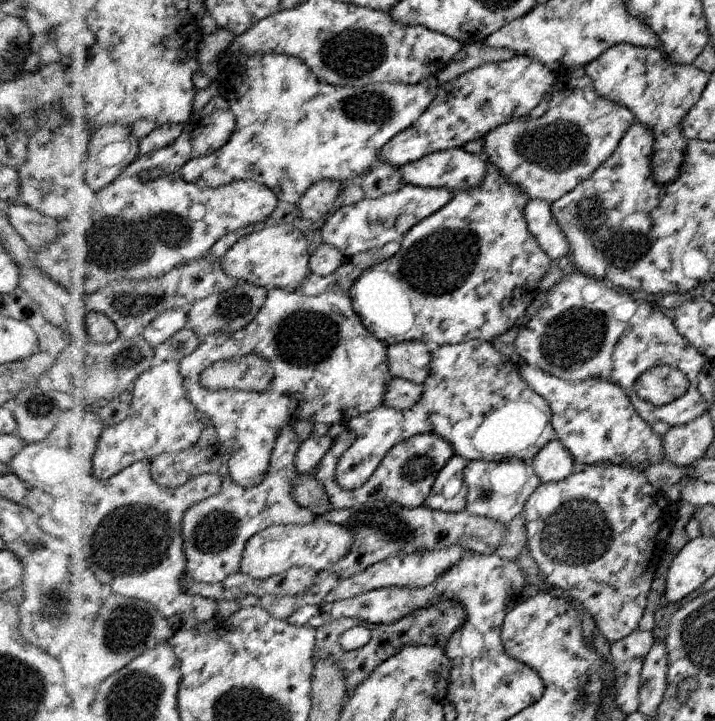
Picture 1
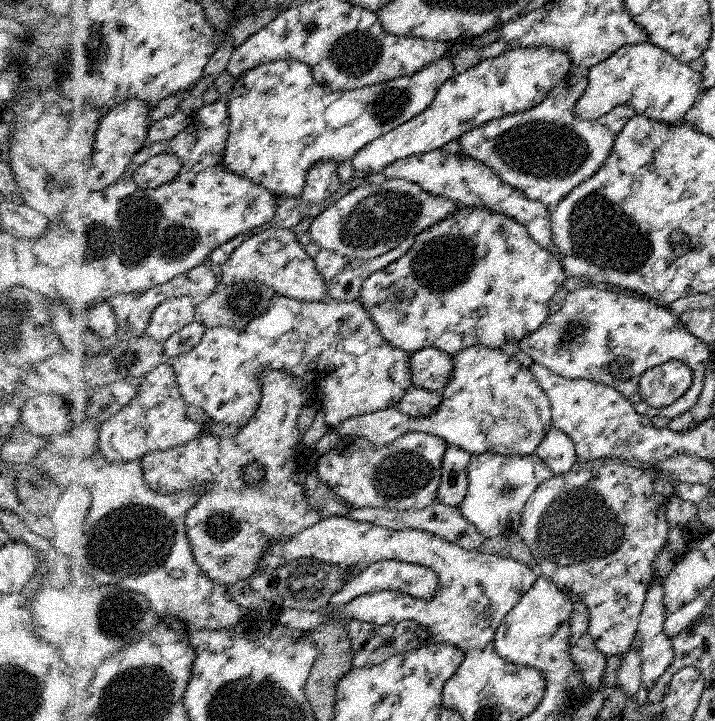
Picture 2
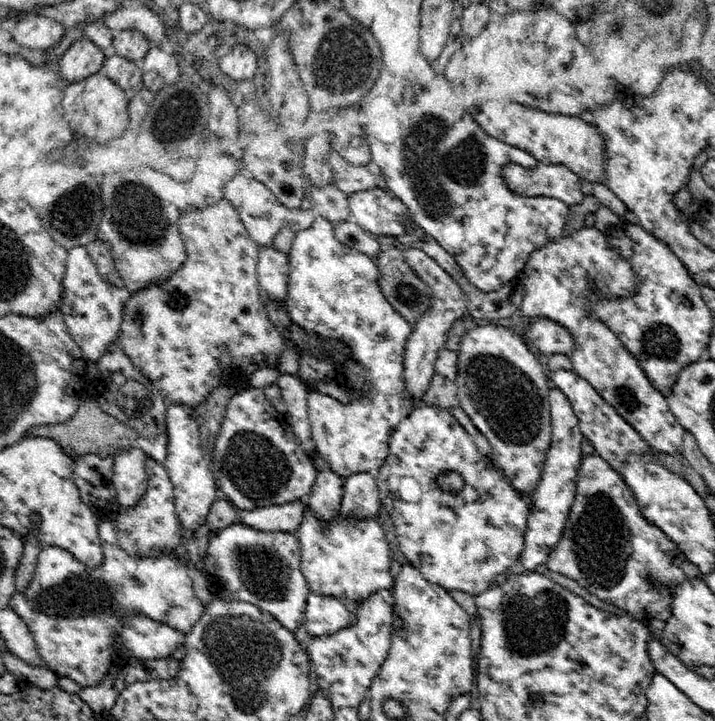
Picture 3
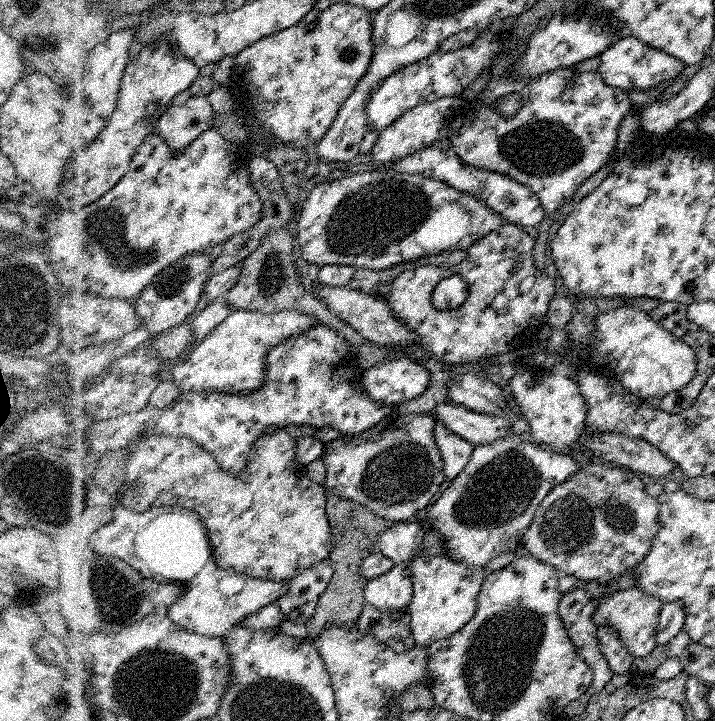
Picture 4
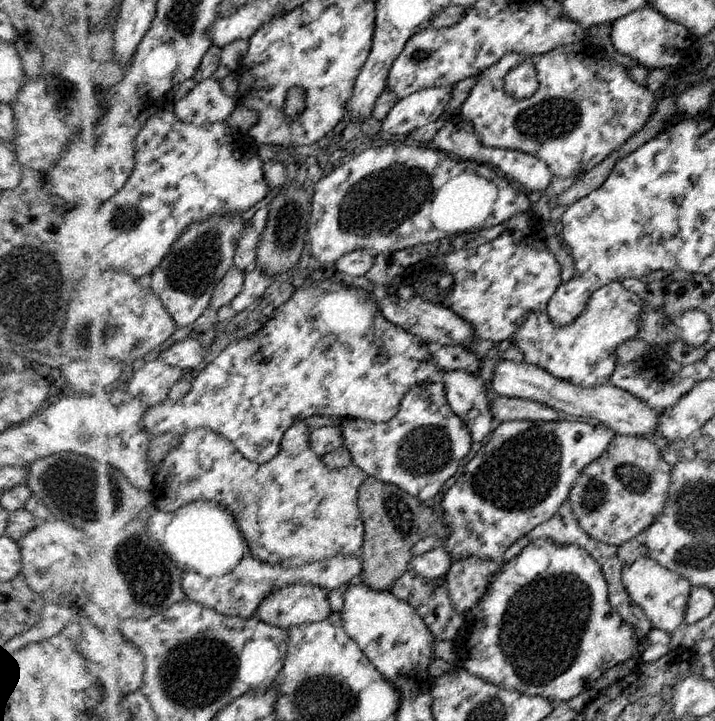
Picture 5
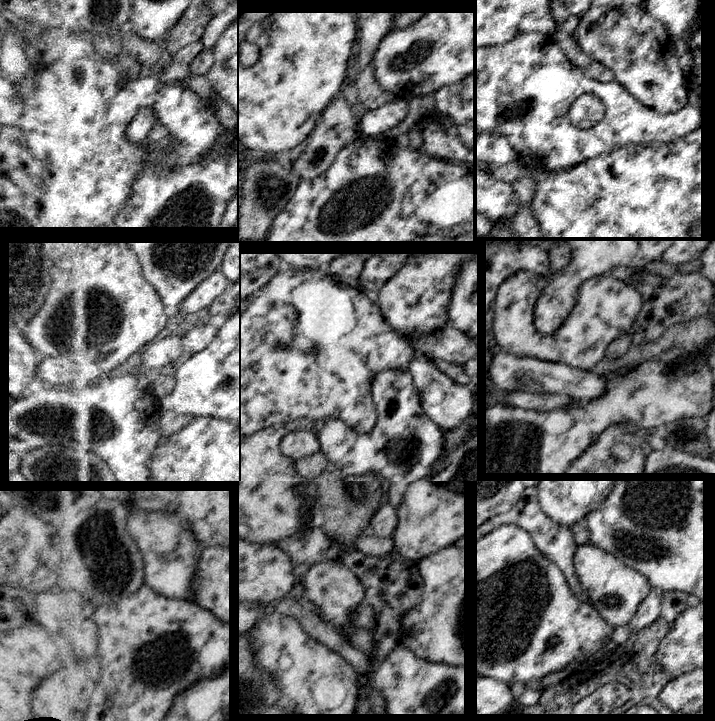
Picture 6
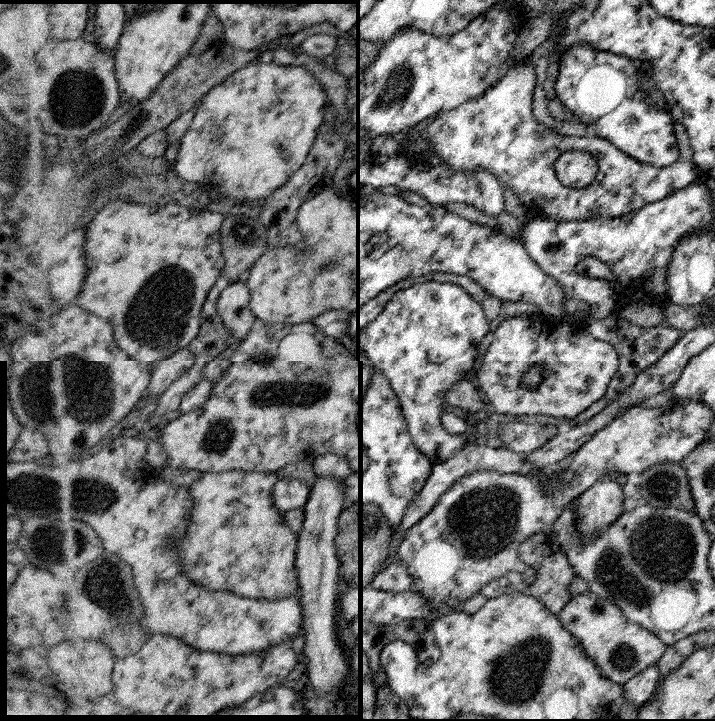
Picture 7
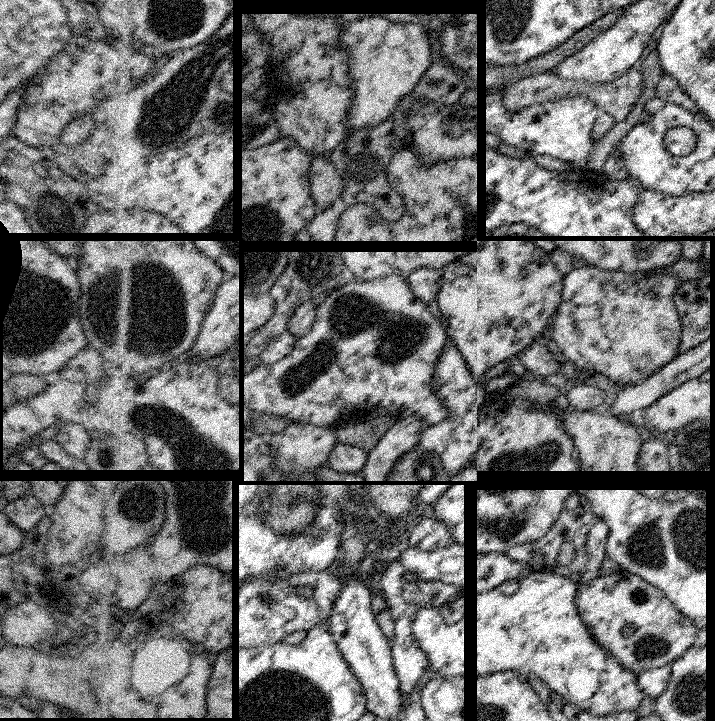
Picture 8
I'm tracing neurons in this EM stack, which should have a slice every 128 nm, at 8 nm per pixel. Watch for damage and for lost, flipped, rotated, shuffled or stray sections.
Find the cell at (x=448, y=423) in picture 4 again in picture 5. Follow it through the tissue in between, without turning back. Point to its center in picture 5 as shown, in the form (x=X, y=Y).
(x=506, y=410)

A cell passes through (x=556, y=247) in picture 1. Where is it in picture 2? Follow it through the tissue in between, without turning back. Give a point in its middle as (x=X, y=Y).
(x=451, y=175)

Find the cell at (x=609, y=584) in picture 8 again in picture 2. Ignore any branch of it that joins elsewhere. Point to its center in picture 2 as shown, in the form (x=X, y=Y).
(x=657, y=654)

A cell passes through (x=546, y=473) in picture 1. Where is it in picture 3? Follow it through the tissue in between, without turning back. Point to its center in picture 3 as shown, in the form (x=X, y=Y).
(x=322, y=617)

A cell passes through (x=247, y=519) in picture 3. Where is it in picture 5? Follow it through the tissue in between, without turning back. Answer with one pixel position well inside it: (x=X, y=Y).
(x=467, y=394)

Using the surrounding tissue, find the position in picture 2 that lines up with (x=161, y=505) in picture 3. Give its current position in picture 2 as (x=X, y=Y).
(x=418, y=576)

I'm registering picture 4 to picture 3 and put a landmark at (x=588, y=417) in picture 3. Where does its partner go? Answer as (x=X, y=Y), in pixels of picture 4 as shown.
(x=414, y=140)

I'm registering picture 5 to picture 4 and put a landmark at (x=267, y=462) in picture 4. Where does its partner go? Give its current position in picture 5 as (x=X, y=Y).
(x=291, y=449)

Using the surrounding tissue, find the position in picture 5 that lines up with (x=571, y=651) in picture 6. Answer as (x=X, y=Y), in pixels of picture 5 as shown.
(x=618, y=661)

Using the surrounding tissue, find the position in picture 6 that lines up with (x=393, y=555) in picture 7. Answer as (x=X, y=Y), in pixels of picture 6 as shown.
(x=386, y=489)

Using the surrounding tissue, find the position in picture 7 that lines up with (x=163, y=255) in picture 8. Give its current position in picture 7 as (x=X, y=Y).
(x=85, y=347)

